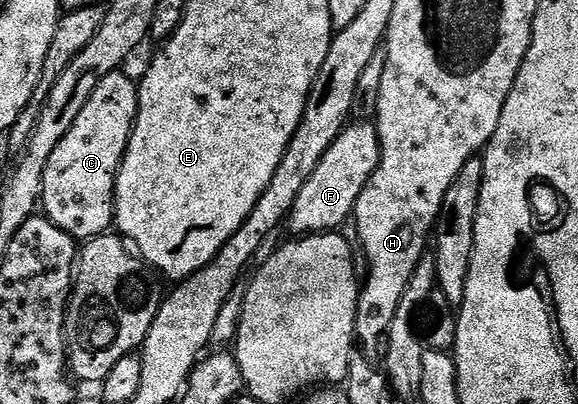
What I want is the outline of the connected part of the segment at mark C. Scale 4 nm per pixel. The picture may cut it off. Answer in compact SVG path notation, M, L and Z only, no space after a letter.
M117 72L106 76L90 92L86 108L62 136L58 148L50 152L44 173L42 214L70 237L77 240L96 238L113 229L116 217L116 173L124 159L138 112L140 91L135 81Z

